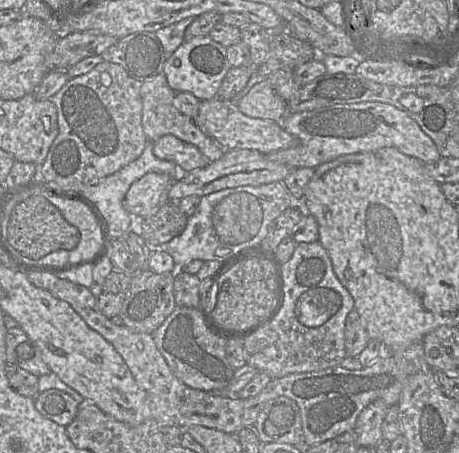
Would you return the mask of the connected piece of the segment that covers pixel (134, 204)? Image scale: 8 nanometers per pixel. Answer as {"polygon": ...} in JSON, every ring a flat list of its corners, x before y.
{"polygon":[[148,173,132,183,123,201,125,210,135,219,150,216,166,201,166,192,174,180,167,174]]}

